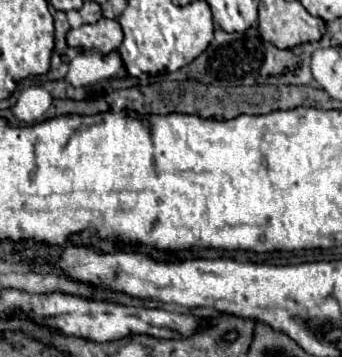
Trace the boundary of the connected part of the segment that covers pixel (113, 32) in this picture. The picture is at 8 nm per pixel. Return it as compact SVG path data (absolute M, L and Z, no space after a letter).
M102 18L94 24L82 24L80 28L68 32L68 46L86 48L100 54L110 54L112 50L118 50L122 40L124 36L120 24L108 18Z

